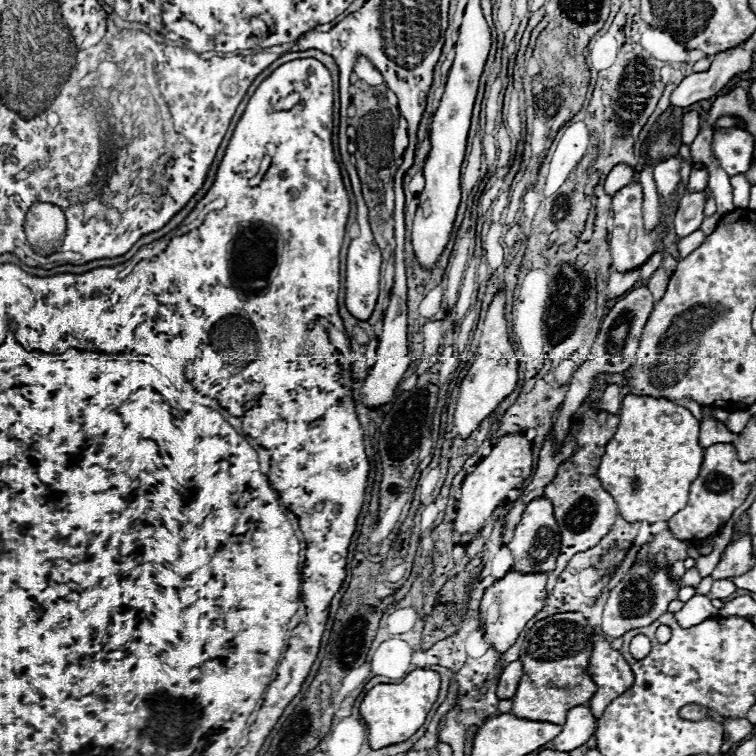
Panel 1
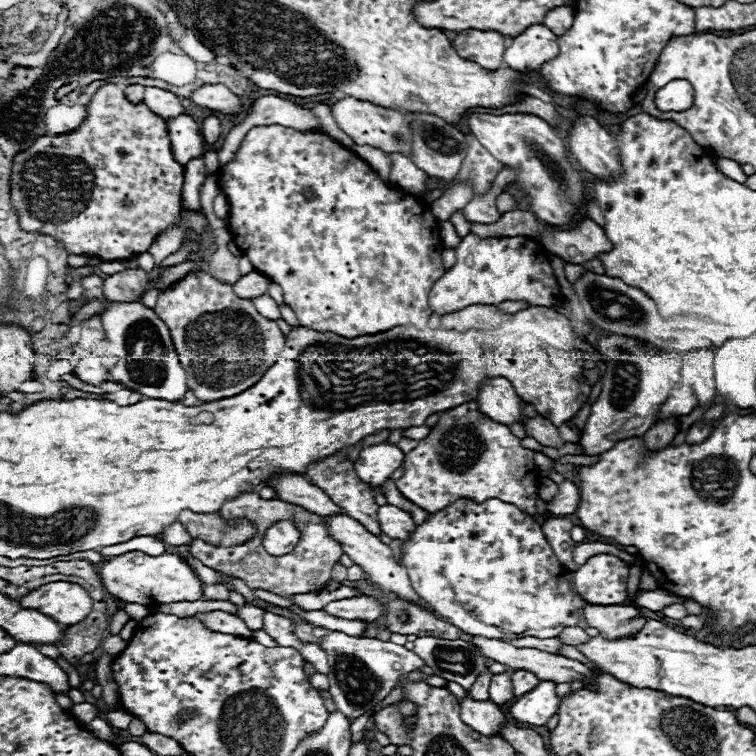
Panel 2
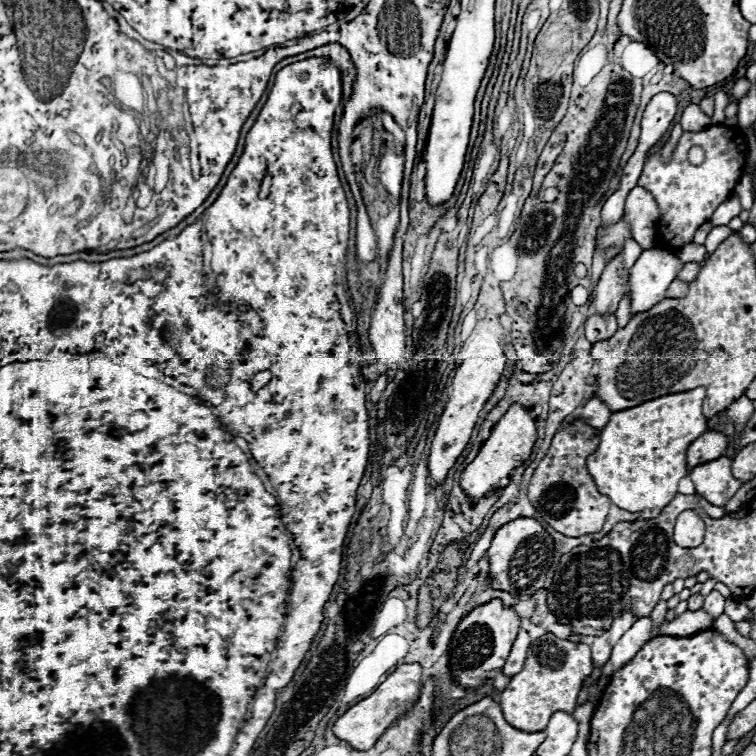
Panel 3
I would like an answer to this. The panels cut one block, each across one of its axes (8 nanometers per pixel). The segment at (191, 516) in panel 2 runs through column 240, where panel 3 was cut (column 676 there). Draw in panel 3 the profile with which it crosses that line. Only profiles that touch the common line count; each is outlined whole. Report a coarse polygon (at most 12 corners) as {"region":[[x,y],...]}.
{"region":[[692,510],[676,520],[674,540],[682,548],[704,540],[704,522]]}

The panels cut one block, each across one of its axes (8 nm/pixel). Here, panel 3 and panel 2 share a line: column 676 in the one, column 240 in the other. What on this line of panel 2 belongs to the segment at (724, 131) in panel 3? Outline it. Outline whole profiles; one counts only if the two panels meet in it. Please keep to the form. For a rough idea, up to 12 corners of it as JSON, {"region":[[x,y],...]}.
{"region":[[254,126],[228,228],[300,326],[426,326],[438,220],[318,130]]}

